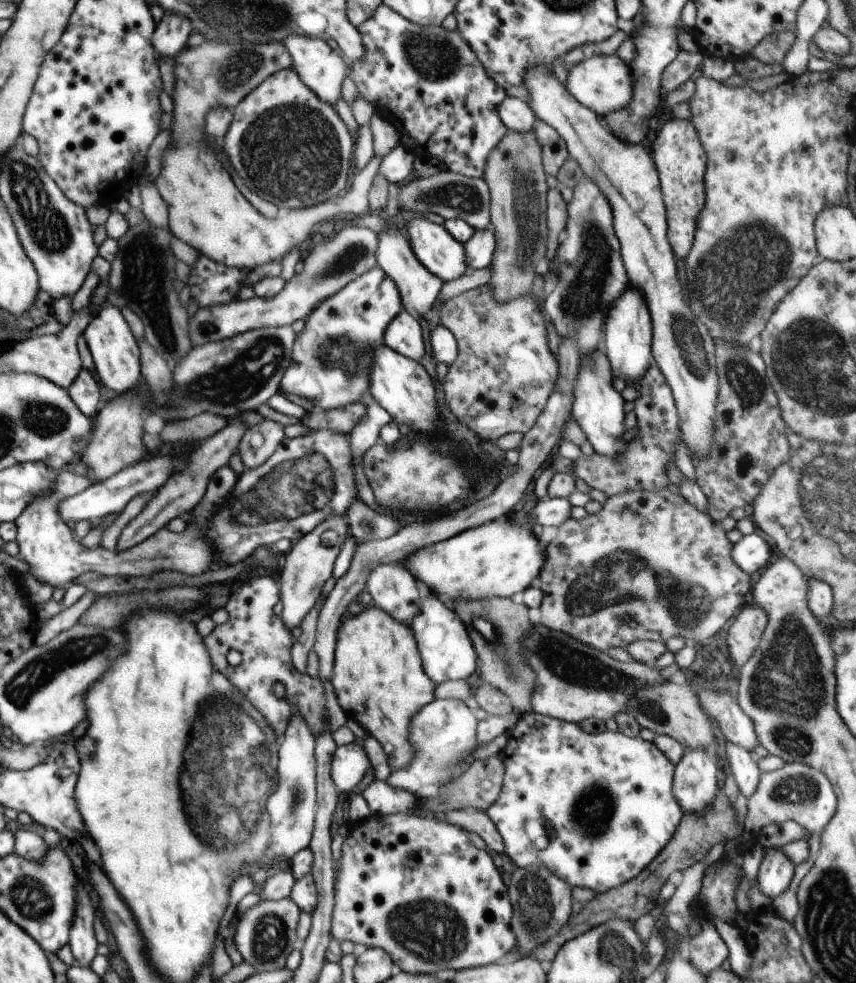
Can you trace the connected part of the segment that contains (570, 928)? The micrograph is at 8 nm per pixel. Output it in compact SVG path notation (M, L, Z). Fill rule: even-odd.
M721 791L716 796L714 804L708 806L704 814L684 813L674 836L672 836L672 840L664 846L658 853L658 856L638 876L625 882L622 886L611 888L602 894L596 895L595 898L583 906L583 909L577 915L570 917L570 920L564 924L560 932L556 933L556 936L550 938L548 942L536 946L532 950L530 957L552 962L556 958L558 949L565 942L584 934L584 932L588 932L590 928L604 924L604 922L608 922L612 918L622 918L634 922L645 914L650 913L657 905L660 889L667 882L668 876L672 872L676 872L676 870L684 872L684 870L693 866L696 862L700 862L708 854L712 846L719 843L725 844L730 838L738 838L740 834L743 834L744 828L736 824L734 813L732 802Z

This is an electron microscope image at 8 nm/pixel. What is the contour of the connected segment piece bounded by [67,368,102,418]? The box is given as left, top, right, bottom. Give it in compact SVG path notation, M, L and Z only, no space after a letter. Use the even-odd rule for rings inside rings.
M84 368L74 384L67 388L71 398L78 407L90 418L99 410L102 404L100 386L97 378Z

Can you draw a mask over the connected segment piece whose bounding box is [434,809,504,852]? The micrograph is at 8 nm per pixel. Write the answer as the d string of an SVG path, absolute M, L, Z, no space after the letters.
M476 809L450 810L446 814L434 815L434 818L446 819L448 824L462 828L465 832L474 831L494 852L504 852L504 841L492 819L485 812Z

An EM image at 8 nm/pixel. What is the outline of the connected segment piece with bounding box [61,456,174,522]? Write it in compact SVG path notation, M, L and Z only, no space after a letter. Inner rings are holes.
M162 456L162 458L152 458L152 460L146 460L146 462L137 462L132 466L126 467L104 480L104 482L98 482L98 484L90 485L86 490L72 496L72 498L63 499L61 505L61 515L63 520L68 522L77 522L80 520L93 520L96 518L102 518L110 513L120 512L124 510L124 506L136 496L136 494L142 494L142 492L156 492L162 484L164 484L164 478L168 480L168 476L172 474L172 460Z

